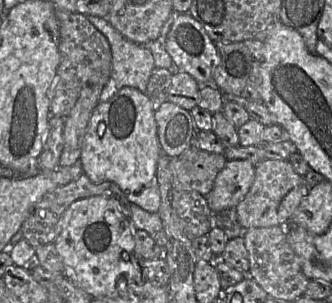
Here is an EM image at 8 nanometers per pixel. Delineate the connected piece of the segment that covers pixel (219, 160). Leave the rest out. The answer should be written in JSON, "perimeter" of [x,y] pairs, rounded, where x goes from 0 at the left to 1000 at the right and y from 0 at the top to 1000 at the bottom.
{"perimeter":[[[599,498],[584,528],[515,521],[512,561],[530,630],[590,630],[623,647],[684,525],[669,508]]]}

